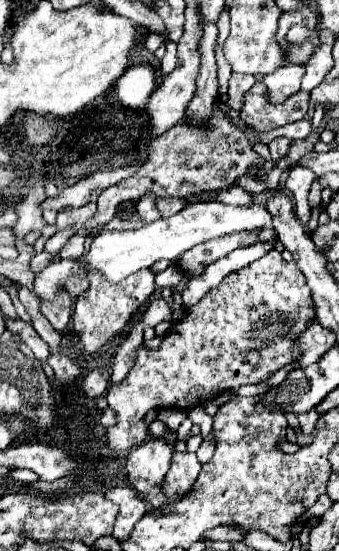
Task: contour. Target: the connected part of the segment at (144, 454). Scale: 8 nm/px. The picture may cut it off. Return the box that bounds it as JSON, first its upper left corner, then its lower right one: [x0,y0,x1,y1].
[126,438,174,508]

